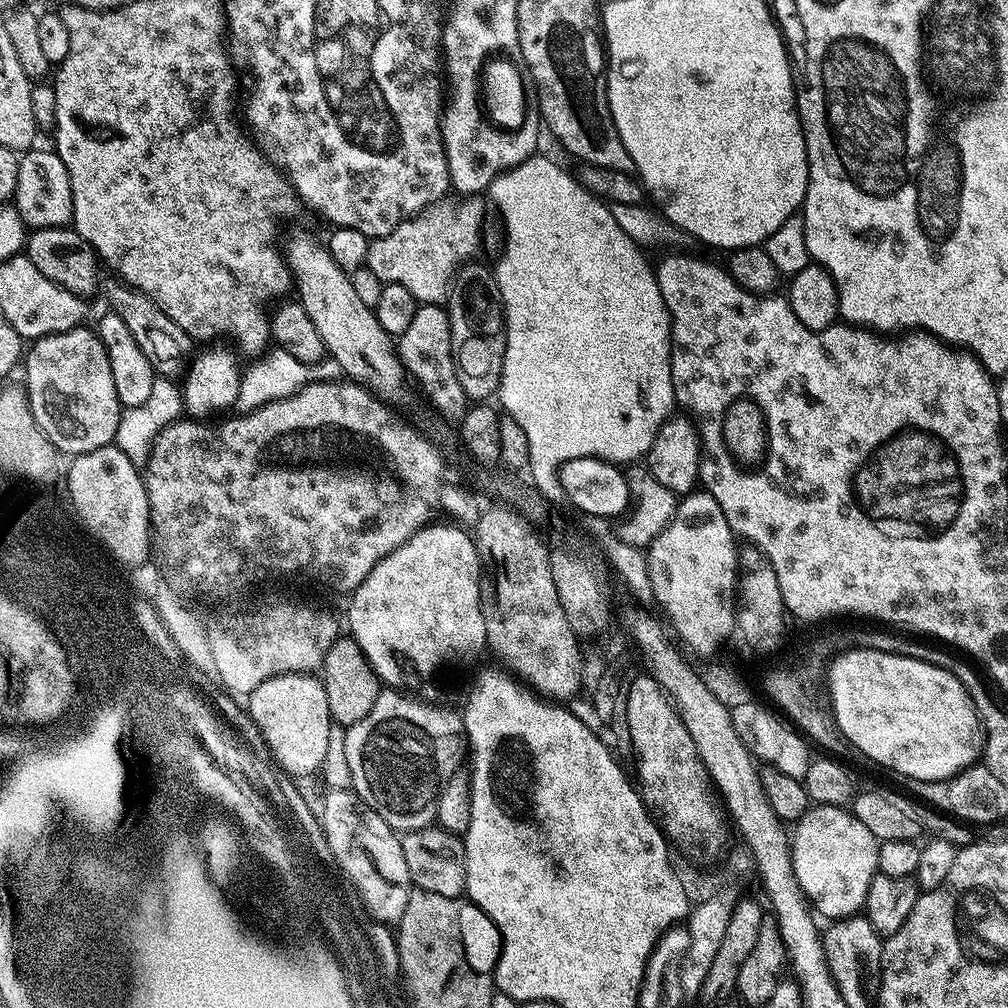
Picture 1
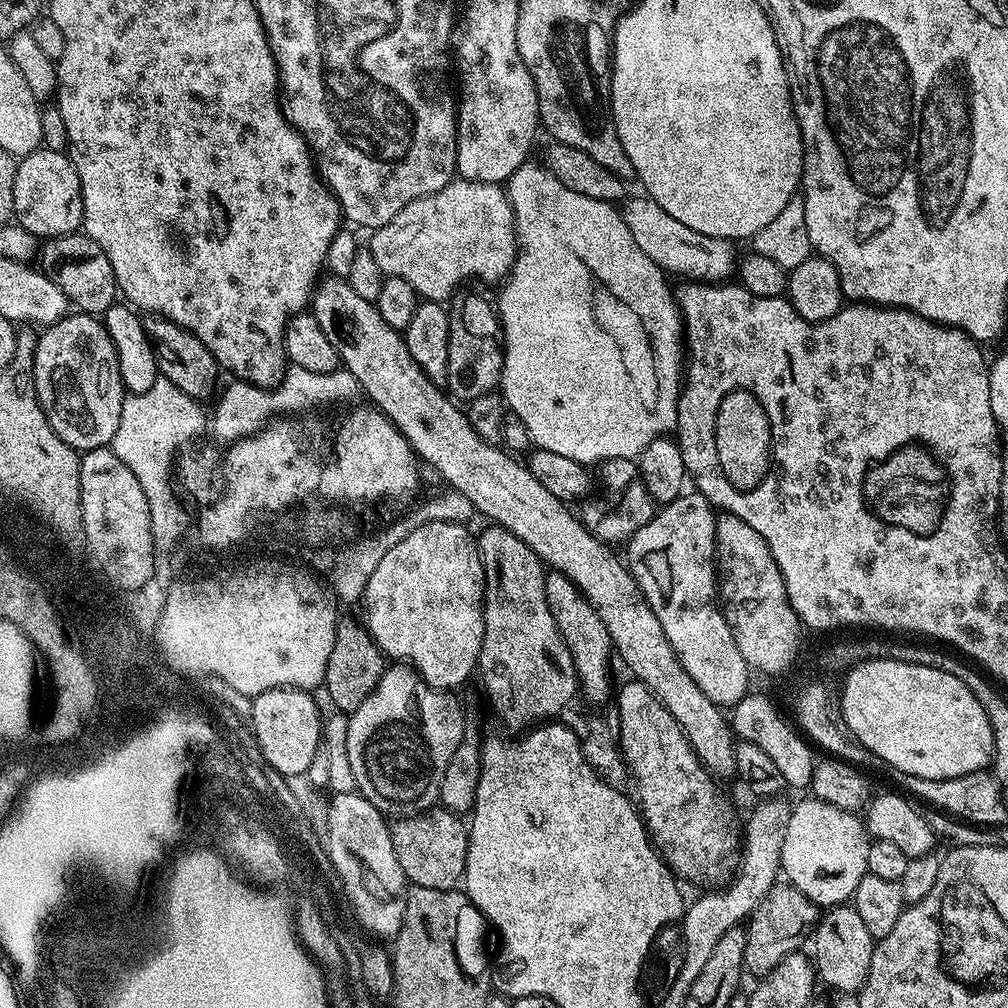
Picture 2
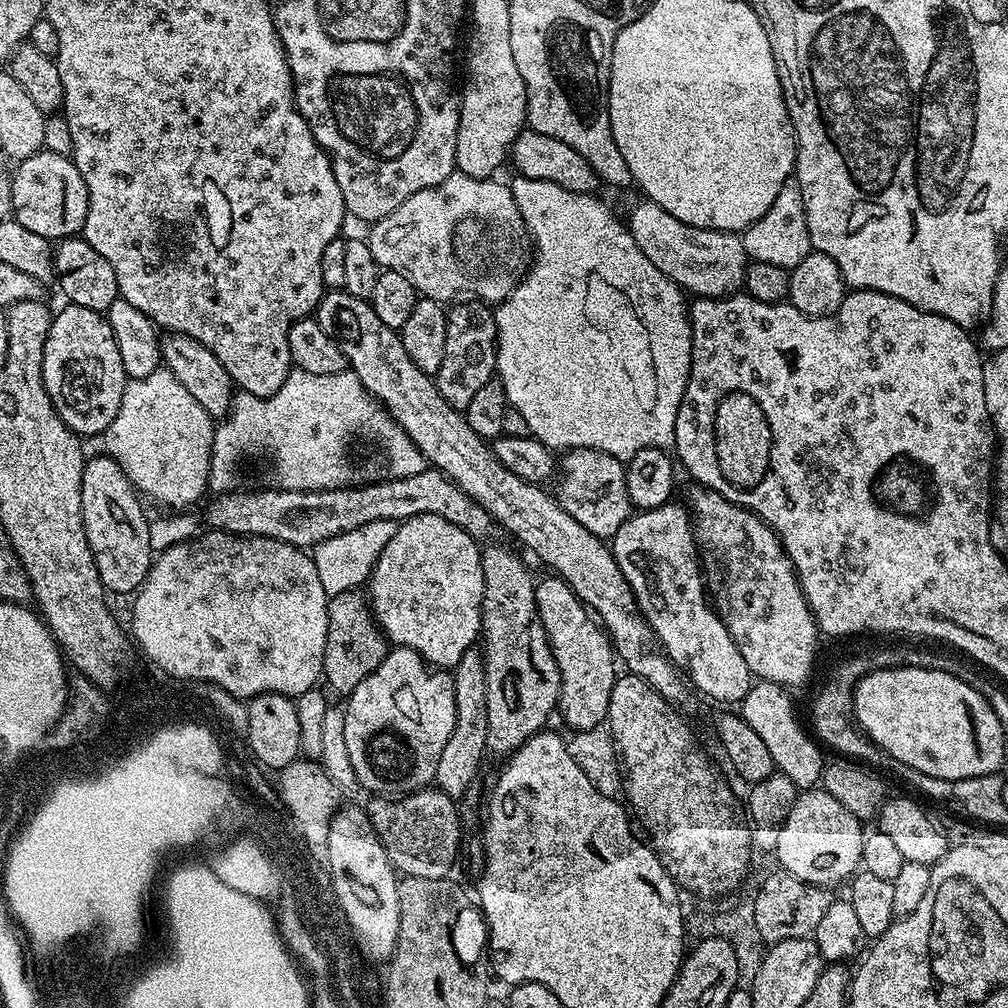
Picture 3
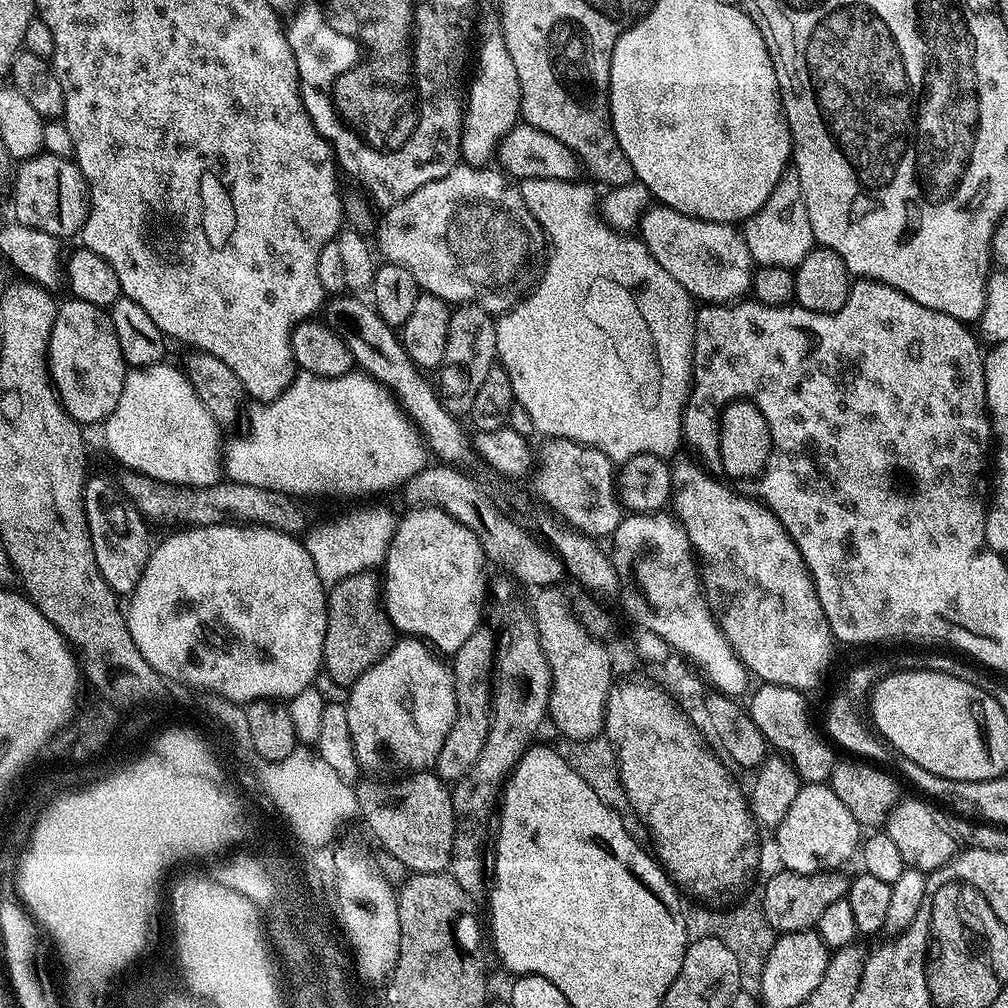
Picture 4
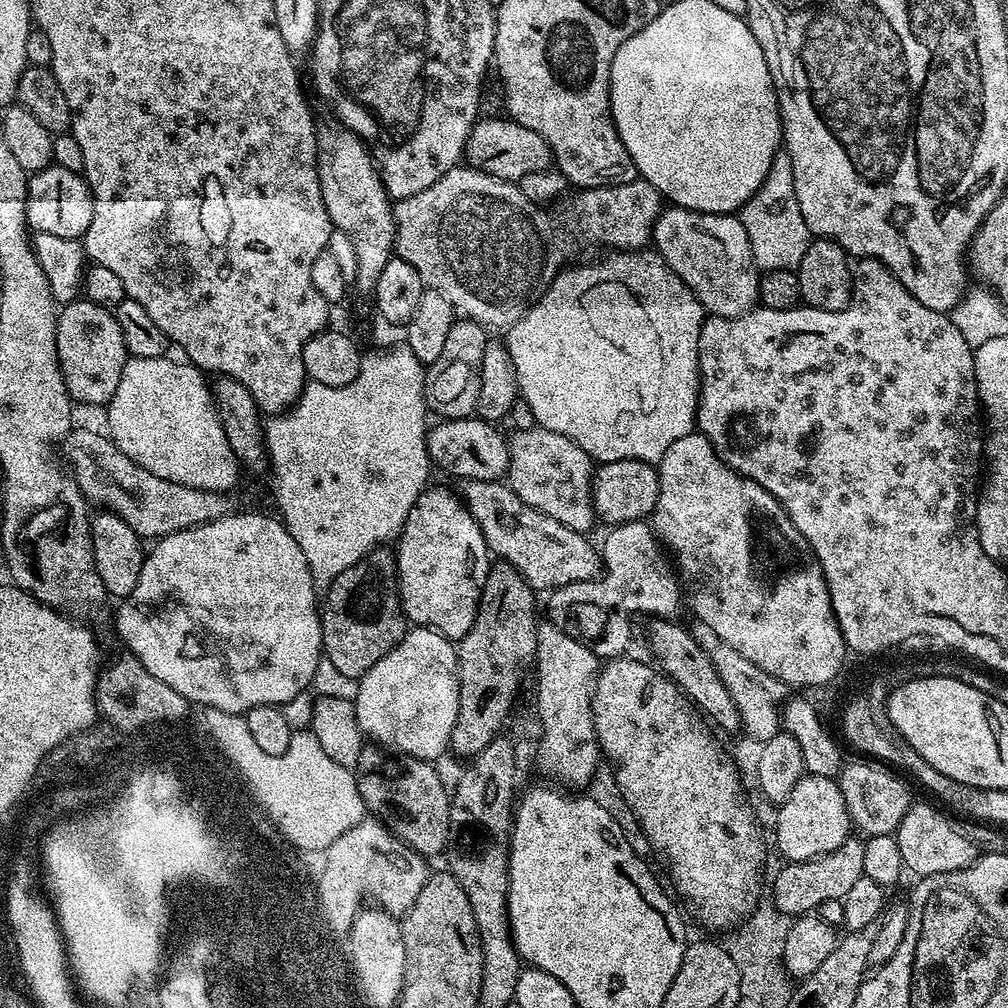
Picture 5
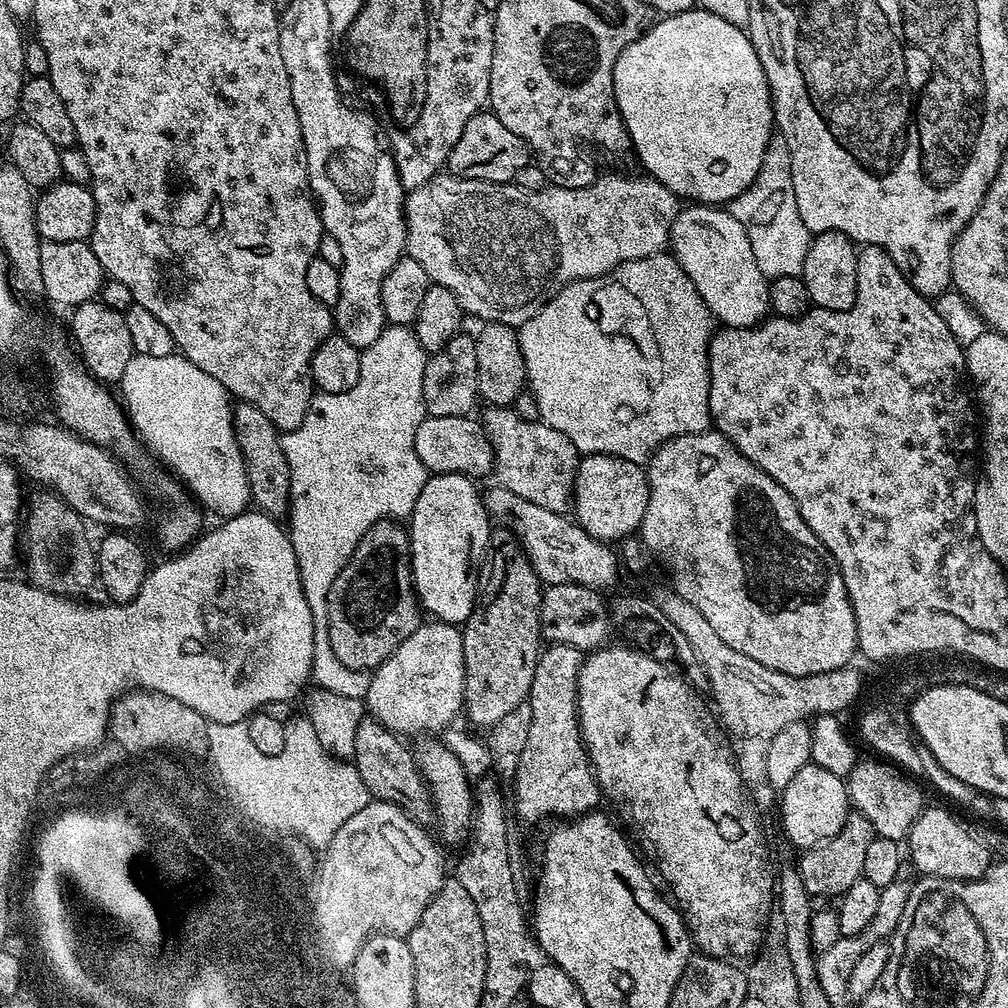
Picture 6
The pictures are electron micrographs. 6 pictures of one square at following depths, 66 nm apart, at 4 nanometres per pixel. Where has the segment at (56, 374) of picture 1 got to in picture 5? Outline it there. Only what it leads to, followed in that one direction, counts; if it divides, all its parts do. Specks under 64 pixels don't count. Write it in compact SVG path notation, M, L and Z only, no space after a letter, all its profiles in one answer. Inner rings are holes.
M77 298L63 305L56 318L56 349L69 397L77 405L107 405L114 390L118 390L122 370L130 359L115 311L98 306L87 298Z

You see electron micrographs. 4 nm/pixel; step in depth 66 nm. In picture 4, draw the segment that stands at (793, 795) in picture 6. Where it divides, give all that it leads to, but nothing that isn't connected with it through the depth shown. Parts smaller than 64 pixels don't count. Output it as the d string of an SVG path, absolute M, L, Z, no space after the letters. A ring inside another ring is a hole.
M804 784L798 798L786 810L786 818L776 825L776 852L785 869L790 872L826 872L839 869L848 859L857 855L862 843L860 823L842 806L838 794L828 784Z

